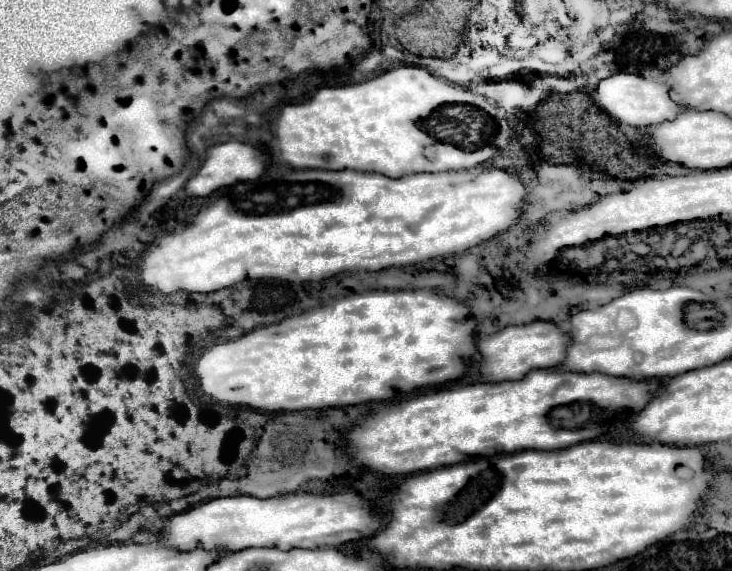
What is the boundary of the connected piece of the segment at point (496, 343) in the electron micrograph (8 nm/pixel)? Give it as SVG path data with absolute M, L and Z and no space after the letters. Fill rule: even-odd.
M533 321L533 323L527 323L527 325L519 325L519 327L509 325L503 331L481 337L477 341L477 347L479 347L481 355L483 355L483 363L481 363L481 367L477 365L477 369L481 369L481 375L483 375L485 381L521 379L521 377L525 377L525 373L529 373L533 369L549 369L549 367L561 365L565 361L565 353L567 353L569 345L571 345L571 337L567 333L563 333L553 321Z

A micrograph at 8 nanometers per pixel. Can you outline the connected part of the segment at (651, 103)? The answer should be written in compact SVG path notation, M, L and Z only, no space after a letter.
M615 73L597 85L595 103L619 123L625 123L631 127L649 127L663 121L673 121L677 115L687 111L685 105L669 97L669 91L671 87L659 79L645 79L635 73Z

